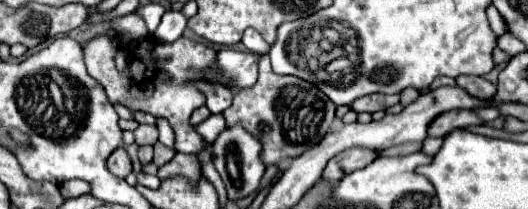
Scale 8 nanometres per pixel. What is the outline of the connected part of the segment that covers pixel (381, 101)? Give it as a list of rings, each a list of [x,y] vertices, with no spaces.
[[[368,94],[368,98],[356,98],[354,112],[376,112],[386,110],[388,106],[396,104],[398,96],[384,96],[384,94]]]

